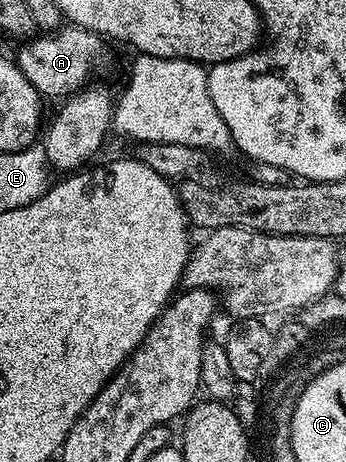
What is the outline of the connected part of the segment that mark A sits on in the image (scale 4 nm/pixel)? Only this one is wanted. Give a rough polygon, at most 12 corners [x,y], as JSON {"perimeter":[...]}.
{"perimeter":[[68,25],[21,53],[41,96],[68,97],[111,61],[94,31]]}

